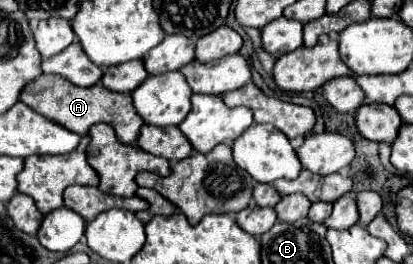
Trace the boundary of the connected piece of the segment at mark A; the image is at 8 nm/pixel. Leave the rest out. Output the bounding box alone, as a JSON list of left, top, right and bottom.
[19,75,143,143]

